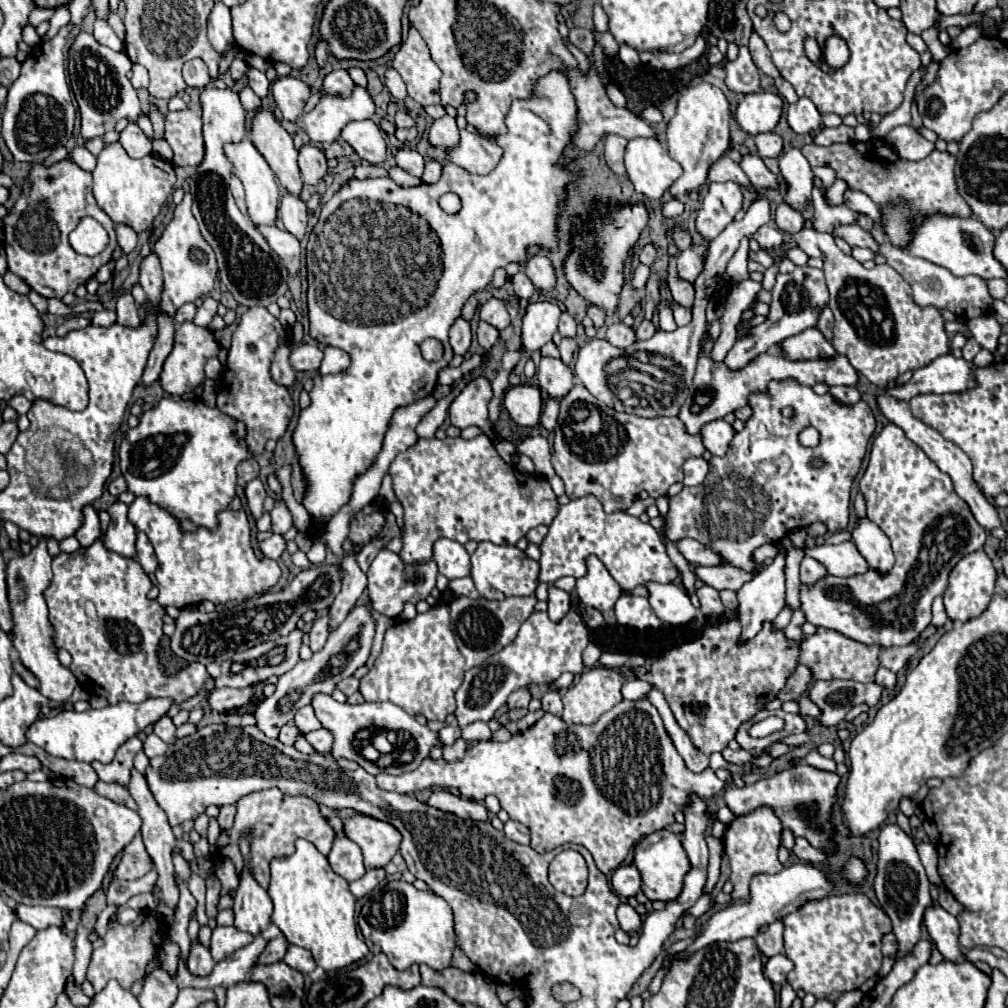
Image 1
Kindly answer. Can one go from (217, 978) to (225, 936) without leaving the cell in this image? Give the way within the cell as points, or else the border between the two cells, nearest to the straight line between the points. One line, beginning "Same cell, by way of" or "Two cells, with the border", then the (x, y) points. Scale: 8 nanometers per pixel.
Two cells, with the border (215, 963), (219, 963), (220, 961), (226, 959), (226, 957), (233, 955), (238, 949), (242, 949), (242, 947), (247, 947), (255, 939), (255, 936)

